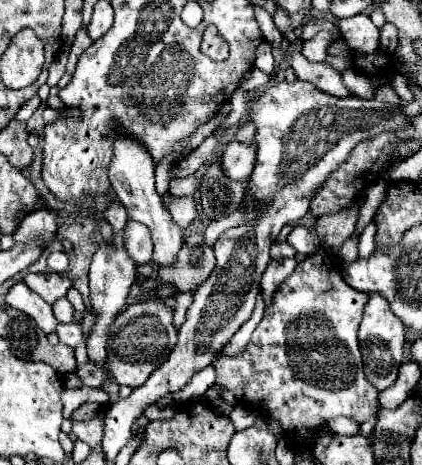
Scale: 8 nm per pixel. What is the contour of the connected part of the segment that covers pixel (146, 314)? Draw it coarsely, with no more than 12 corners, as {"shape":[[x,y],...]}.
{"shape":[[137,301],[111,325],[105,367],[75,375],[141,387],[175,343],[173,309]]}

